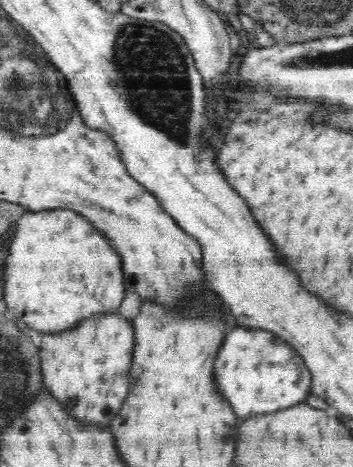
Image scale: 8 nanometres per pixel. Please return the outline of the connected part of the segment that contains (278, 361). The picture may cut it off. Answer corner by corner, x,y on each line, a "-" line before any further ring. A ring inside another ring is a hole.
235,326
225,337
216,358
216,383
220,393
237,405
237,417
251,417
253,413
269,413
306,401
311,396
311,372
297,350
272,331

